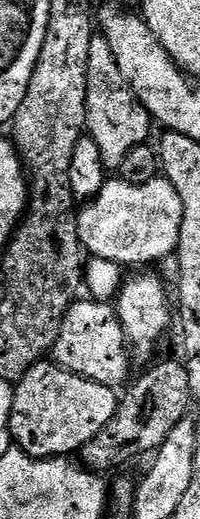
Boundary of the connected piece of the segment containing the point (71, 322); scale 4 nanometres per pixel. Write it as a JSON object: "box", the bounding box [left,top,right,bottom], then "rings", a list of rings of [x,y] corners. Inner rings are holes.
{"box":[49,298,131,390],"rings":[[[79,298],[64,314],[49,356],[59,368],[69,370],[81,378],[89,378],[93,382],[101,382],[101,386],[119,390],[128,383],[127,375],[131,372],[127,352],[129,353],[127,335],[123,332],[116,309],[107,302]]]}

